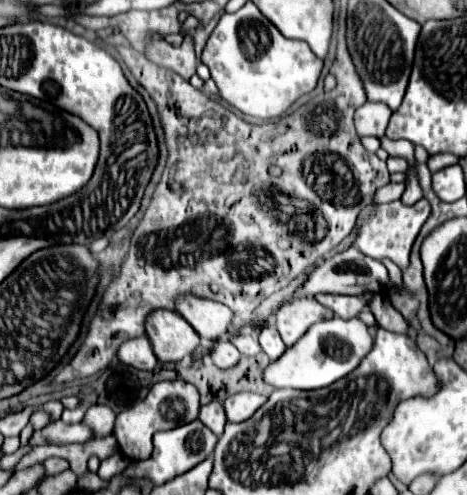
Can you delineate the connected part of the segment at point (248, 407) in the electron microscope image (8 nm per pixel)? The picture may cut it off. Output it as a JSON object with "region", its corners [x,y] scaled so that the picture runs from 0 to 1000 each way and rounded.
{"region":[[[516,792],[503,800],[490,800],[478,820],[482,820],[482,836],[490,853],[520,853],[529,844],[537,844],[537,836],[567,812],[567,800],[542,796],[542,792]]]}

